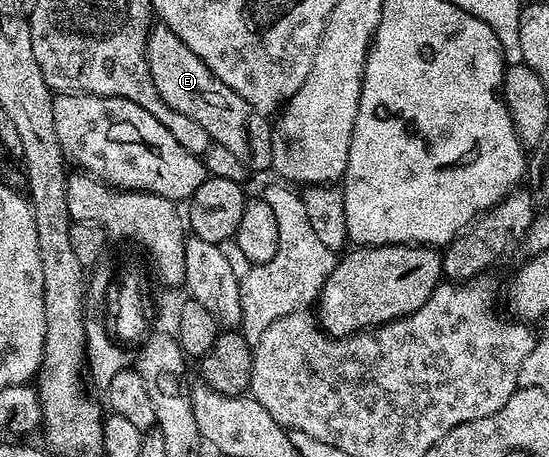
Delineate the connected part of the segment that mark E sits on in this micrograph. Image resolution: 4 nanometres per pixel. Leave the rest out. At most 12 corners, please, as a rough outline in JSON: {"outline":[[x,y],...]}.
{"outline":[[172,28],[146,63],[168,108],[247,171],[271,169],[271,119]]}

